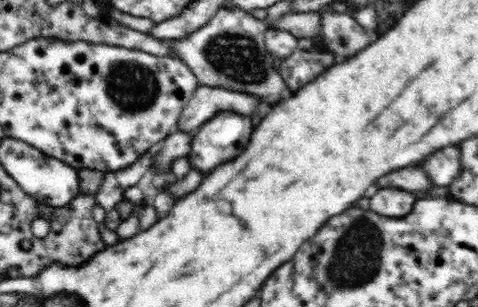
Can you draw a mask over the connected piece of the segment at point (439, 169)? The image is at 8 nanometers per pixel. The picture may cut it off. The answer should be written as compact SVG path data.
M444 147L424 159L420 165L431 182L438 187L449 186L461 170L461 151L458 147Z

